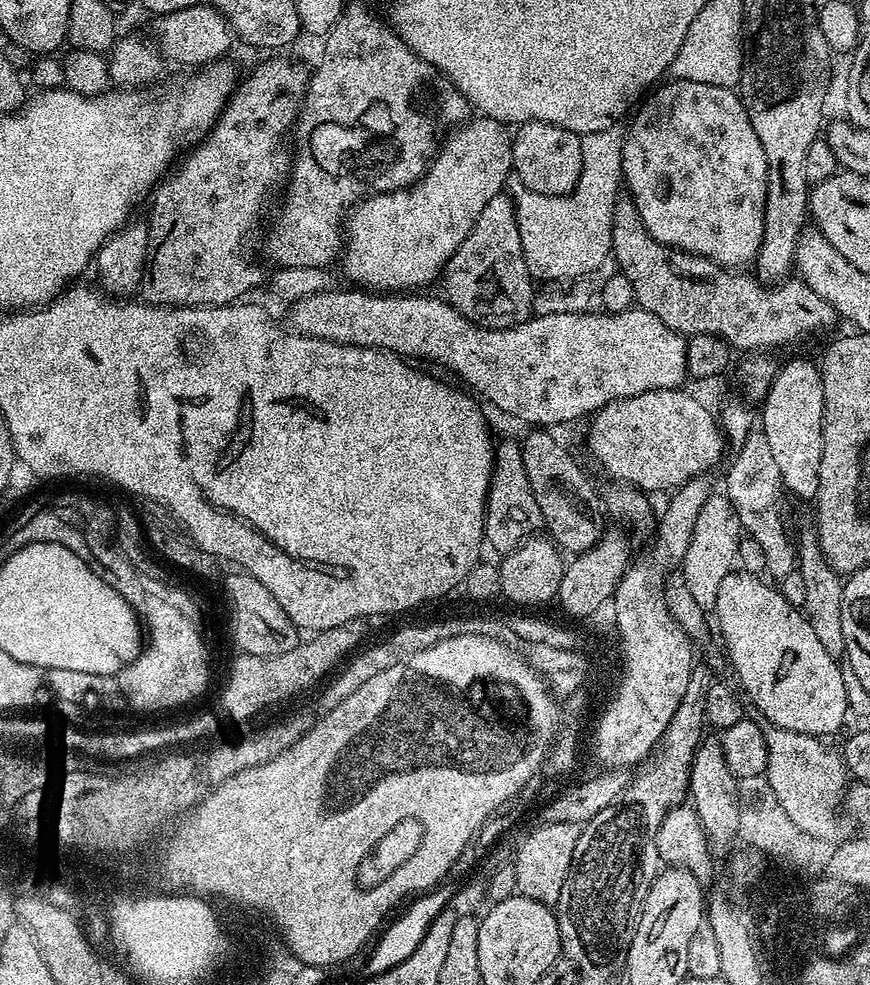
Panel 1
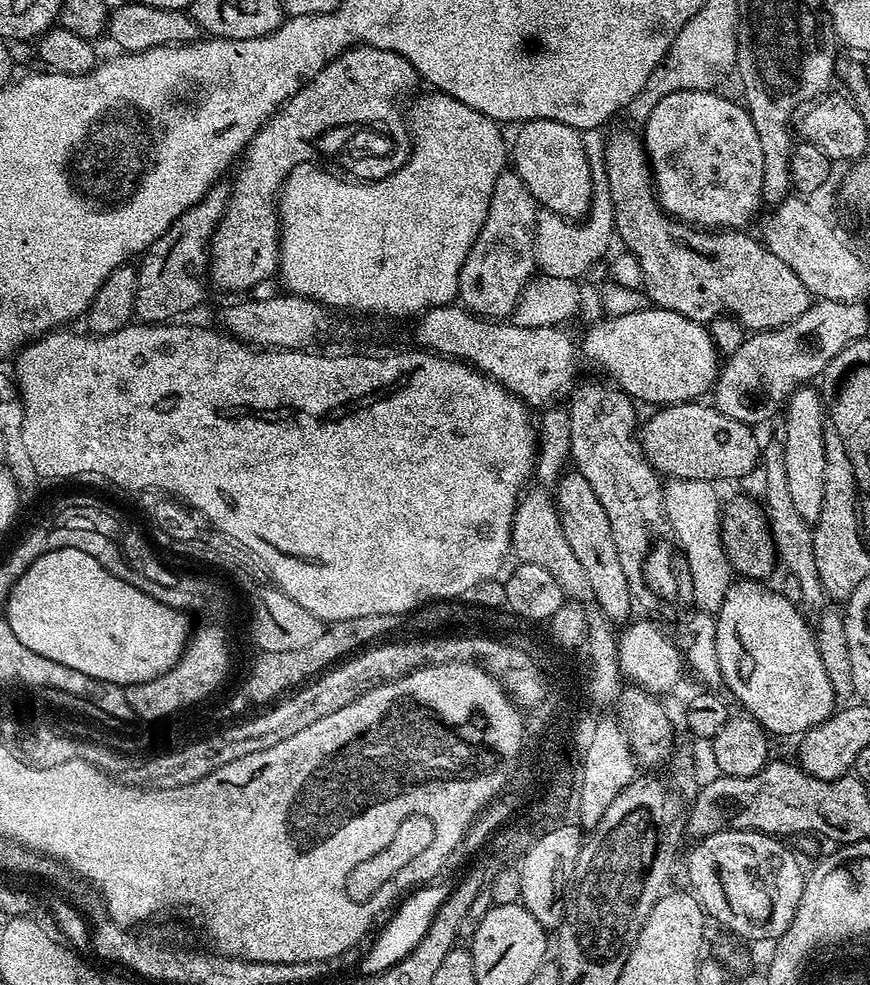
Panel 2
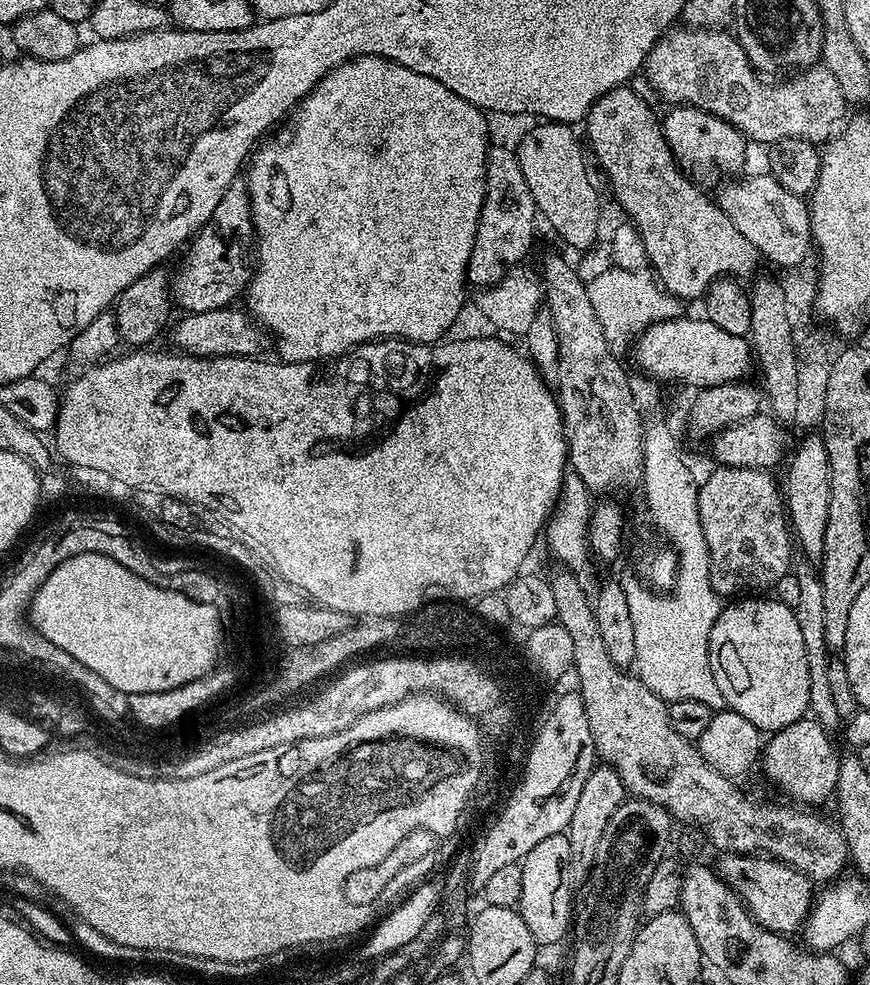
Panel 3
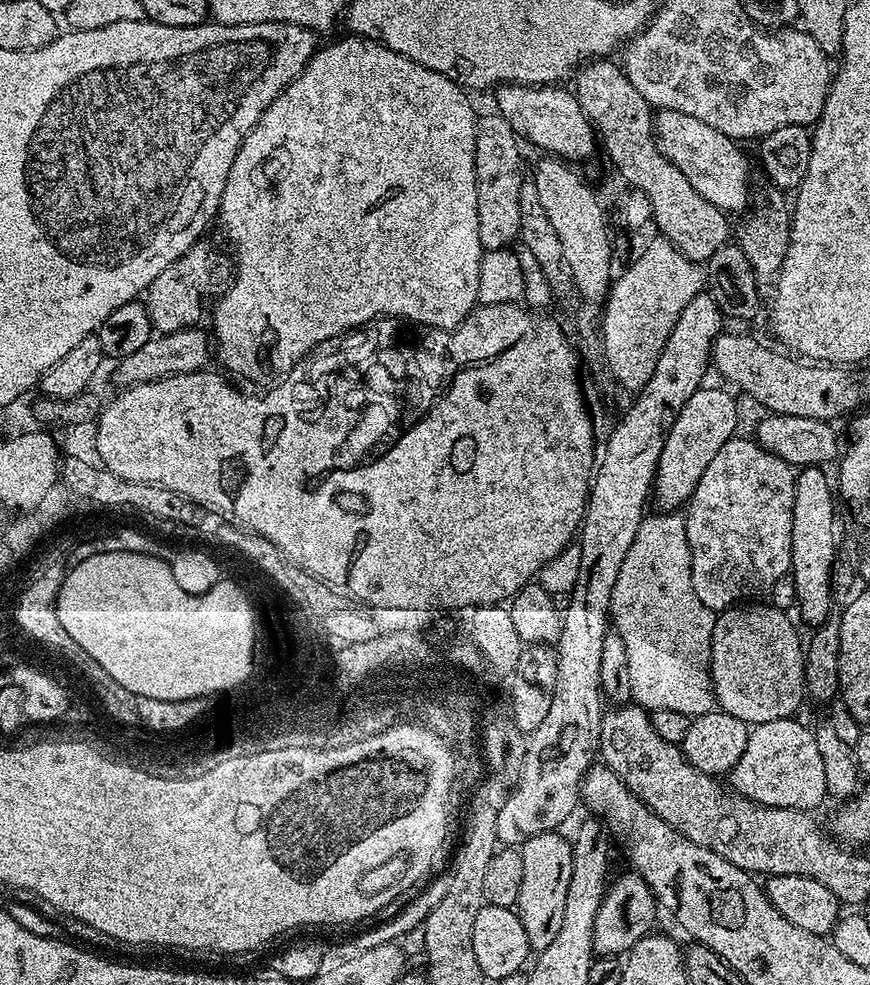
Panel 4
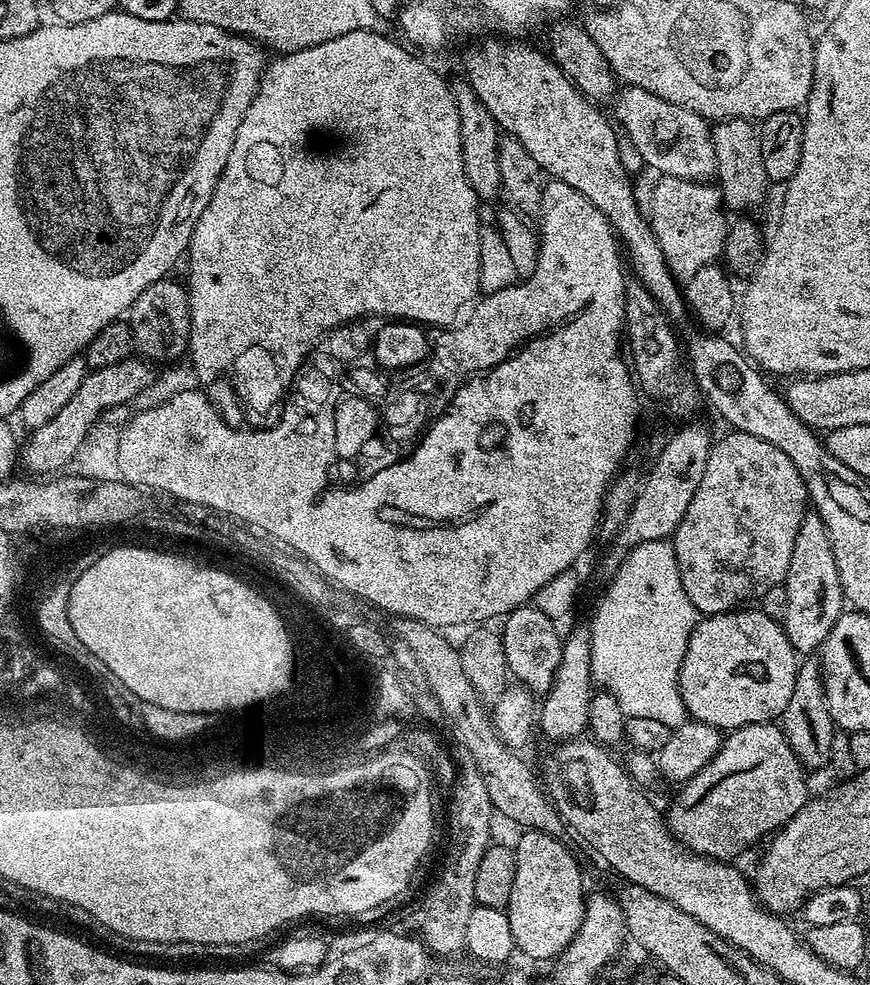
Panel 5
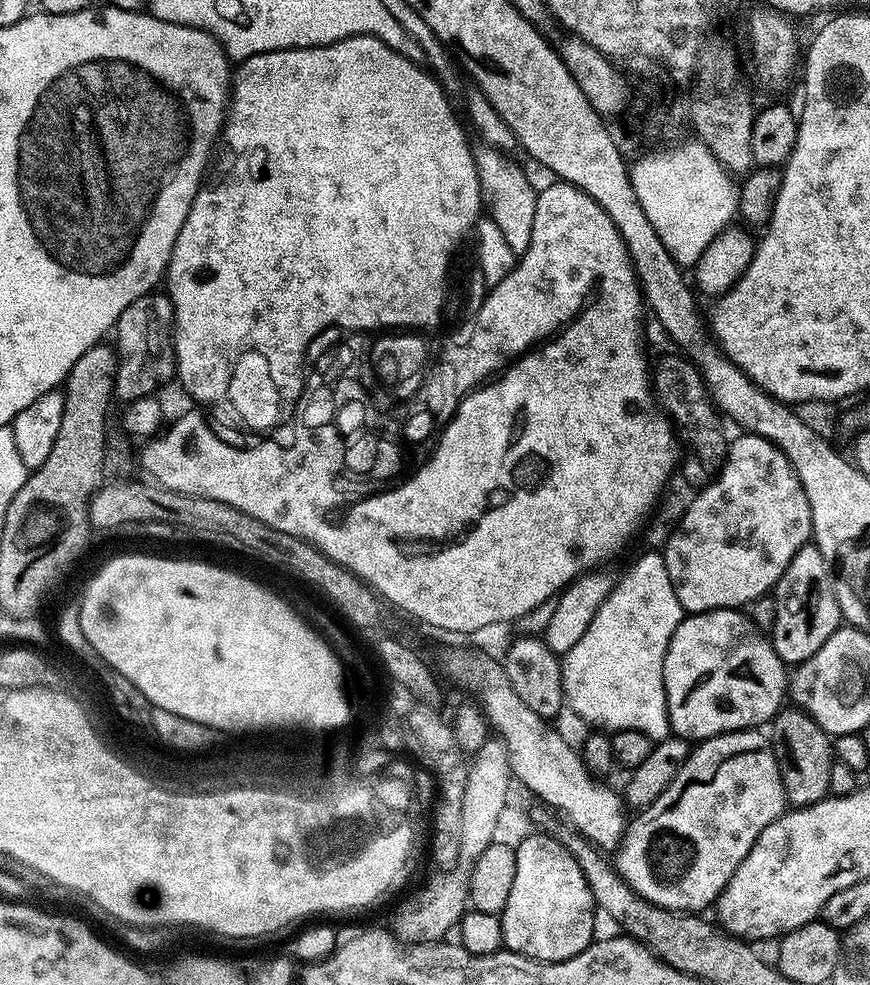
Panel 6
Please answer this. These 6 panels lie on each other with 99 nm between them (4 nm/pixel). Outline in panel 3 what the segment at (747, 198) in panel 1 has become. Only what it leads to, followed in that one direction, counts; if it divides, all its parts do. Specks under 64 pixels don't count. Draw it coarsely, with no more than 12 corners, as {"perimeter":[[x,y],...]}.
{"perimeter":[[690,104],[662,116],[689,176],[743,166],[749,145],[730,122]]}

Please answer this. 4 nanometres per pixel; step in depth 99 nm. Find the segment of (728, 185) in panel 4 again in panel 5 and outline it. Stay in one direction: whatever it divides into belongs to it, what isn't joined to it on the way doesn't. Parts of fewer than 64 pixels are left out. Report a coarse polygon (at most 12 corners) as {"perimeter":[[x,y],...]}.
{"perimeter":[[633,84],[617,125],[660,176],[711,181],[709,121]]}

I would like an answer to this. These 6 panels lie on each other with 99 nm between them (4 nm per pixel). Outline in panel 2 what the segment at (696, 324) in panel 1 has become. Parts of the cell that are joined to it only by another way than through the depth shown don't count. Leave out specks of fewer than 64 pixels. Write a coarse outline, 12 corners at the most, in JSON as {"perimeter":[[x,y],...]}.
{"perimeter":[[643,139],[603,143],[615,235],[643,295],[703,325],[794,322],[802,278],[744,230],[656,199]]}

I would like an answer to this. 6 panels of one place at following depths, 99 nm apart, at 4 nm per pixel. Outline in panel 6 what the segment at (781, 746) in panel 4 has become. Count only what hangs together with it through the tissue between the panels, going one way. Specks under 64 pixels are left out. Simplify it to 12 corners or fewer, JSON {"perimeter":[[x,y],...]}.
{"perimeter":[[760,730],[699,741],[629,819],[643,900],[711,909],[789,807]]}

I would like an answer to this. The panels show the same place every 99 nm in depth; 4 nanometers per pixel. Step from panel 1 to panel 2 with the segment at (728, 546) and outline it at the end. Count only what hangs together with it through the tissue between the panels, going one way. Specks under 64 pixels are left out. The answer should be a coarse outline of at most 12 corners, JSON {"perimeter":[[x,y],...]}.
{"perimeter":[[710,480],[663,485],[695,607],[719,612],[734,573]]}

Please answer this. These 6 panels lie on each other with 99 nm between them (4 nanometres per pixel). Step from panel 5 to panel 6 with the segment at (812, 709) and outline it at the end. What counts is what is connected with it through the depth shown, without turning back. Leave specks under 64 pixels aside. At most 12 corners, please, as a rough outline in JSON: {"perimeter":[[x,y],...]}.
{"perimeter":[[795,706],[777,712],[789,805],[829,795],[833,737]]}

